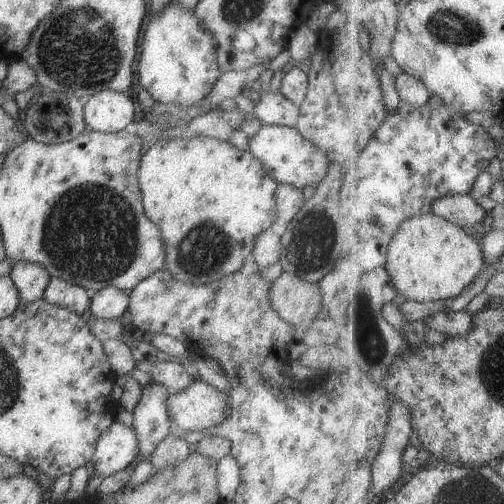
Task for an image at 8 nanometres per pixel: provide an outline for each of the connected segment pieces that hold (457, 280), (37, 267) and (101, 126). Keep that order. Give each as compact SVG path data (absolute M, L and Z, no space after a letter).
M435 213L413 217L402 222L387 253L388 271L392 276L394 287L407 300L417 303L459 296L487 266L483 246L477 241L471 236L471 231Z
M15 261L8 277L17 289L21 303L41 299L45 287L50 281L49 273L40 264L27 261Z
M107 89L93 93L82 111L84 123L91 130L114 133L130 128L135 106L125 92Z

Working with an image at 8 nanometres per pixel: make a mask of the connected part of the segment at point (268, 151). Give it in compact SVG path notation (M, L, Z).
M261 124L259 130L249 138L247 150L261 161L276 183L289 183L302 189L316 185L328 171L326 154L305 140L293 127Z

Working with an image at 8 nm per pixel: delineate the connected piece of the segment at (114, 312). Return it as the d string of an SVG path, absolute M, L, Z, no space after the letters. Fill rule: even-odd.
M103 287L89 297L90 299L89 304L87 305L86 315L93 314L93 316L97 317L98 319L106 321L121 319L121 316L127 313L129 293L123 289L118 289L115 287Z

